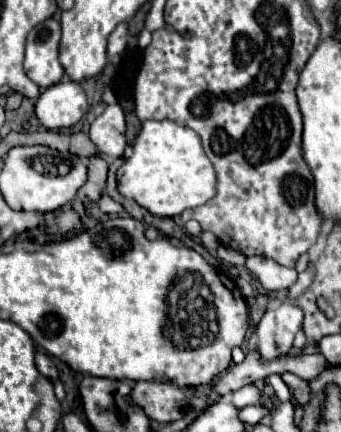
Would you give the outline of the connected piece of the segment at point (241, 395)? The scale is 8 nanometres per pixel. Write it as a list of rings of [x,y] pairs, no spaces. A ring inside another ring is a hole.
[[[245,385],[241,389],[237,389],[231,397],[231,403],[237,409],[243,409],[247,405],[259,405],[261,403],[261,391],[255,385]]]

